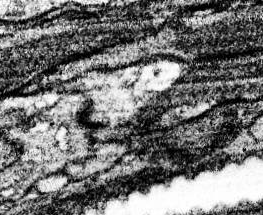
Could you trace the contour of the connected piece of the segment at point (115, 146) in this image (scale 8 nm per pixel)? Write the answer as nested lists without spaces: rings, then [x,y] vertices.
[[[106,142],[106,144],[92,144],[92,152],[84,162],[68,164],[62,172],[68,174],[72,180],[82,180],[112,168],[130,148],[124,142]]]

